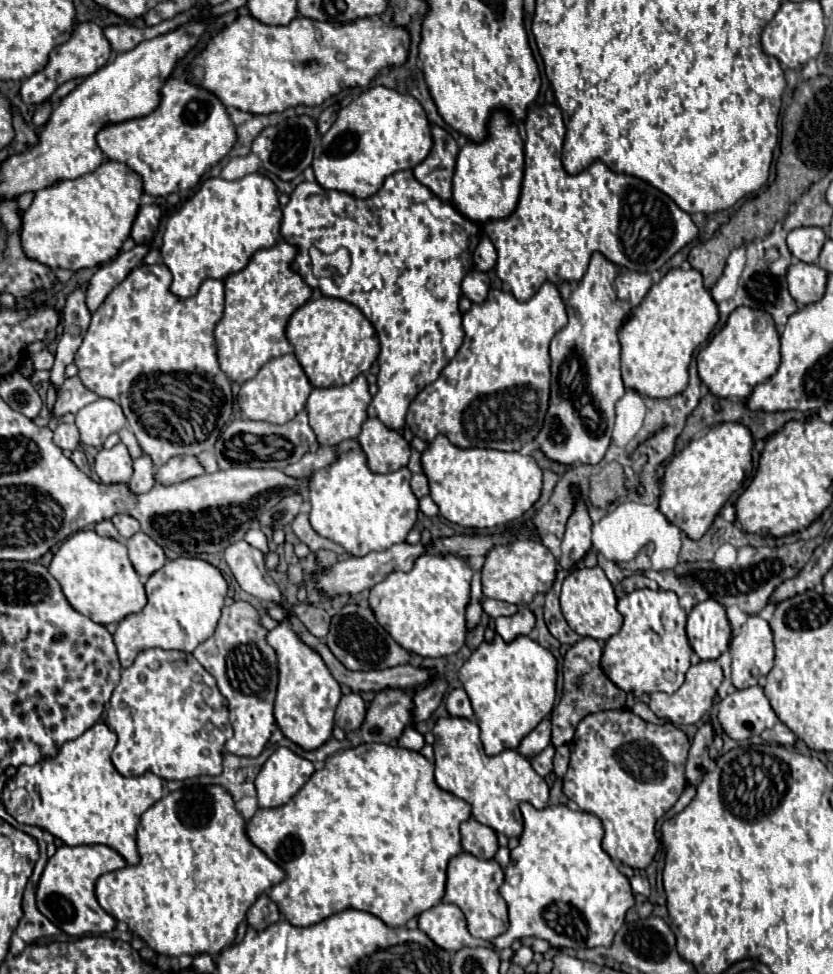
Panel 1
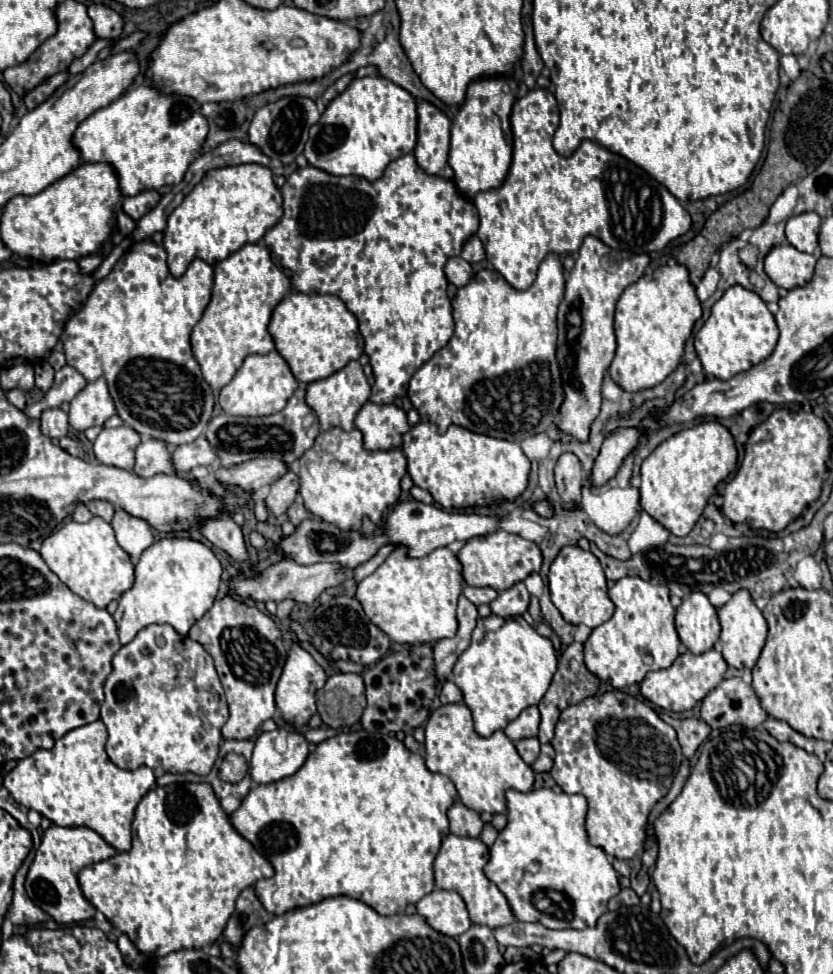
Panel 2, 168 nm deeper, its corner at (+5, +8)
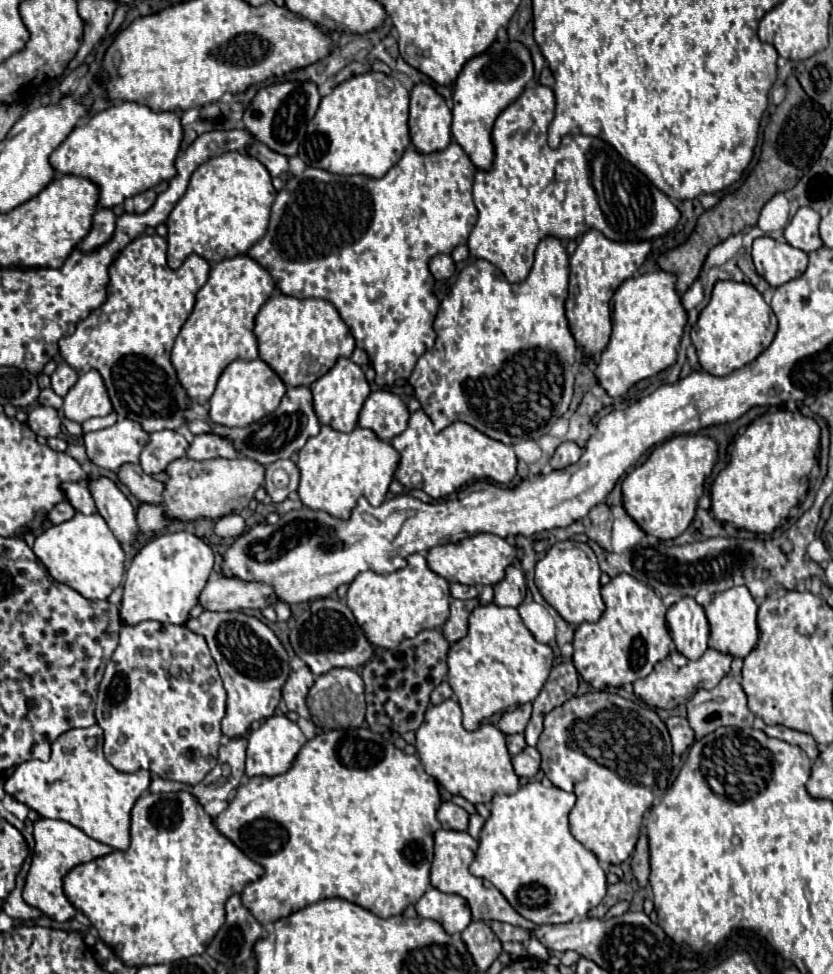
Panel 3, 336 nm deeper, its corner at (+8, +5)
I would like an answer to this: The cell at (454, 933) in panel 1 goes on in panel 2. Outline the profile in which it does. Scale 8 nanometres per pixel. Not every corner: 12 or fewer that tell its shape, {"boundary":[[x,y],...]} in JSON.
{"boundary":[[435,889],[417,913],[449,937],[471,927],[457,891]]}

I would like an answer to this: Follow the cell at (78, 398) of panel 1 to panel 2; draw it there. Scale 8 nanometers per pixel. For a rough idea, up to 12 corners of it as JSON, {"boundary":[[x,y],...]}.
{"boundary":[[65,365],[53,387],[23,413],[39,419],[45,409],[71,401],[85,385],[77,369]]}

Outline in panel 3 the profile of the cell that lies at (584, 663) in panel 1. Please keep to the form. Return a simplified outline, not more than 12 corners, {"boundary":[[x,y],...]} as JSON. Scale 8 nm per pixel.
{"boundary":[[570,660],[554,666],[524,732],[538,744],[544,716],[578,692]]}

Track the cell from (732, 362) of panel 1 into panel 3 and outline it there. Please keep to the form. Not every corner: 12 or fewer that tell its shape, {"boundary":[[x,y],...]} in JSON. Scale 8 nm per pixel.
{"boundary":[[716,282],[692,344],[726,376],[772,344],[778,324],[754,286]]}

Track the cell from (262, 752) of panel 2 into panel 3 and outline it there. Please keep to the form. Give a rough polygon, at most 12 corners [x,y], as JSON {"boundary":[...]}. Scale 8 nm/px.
{"boundary":[[286,716],[248,736],[246,776],[286,774],[306,736]]}

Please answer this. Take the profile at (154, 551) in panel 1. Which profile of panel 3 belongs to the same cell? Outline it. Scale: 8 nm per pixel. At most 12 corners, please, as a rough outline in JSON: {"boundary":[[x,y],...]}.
{"boundary":[[108,478],[90,480],[98,514],[122,546],[140,530],[128,498]]}

